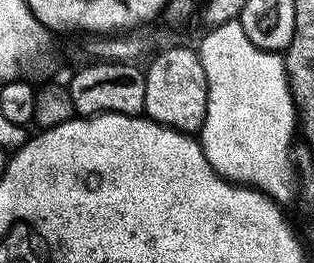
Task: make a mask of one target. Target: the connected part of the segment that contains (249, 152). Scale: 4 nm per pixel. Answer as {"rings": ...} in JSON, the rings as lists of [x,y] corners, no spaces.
{"rings":[[[239,19],[209,27],[207,31],[198,45],[208,83],[206,118],[198,133],[200,146],[210,166],[224,180],[254,188],[277,204],[288,206],[292,200],[292,131],[297,131],[298,113],[288,85],[284,57],[279,52],[267,52],[254,46],[254,42],[246,38],[246,30],[242,30]]]}

